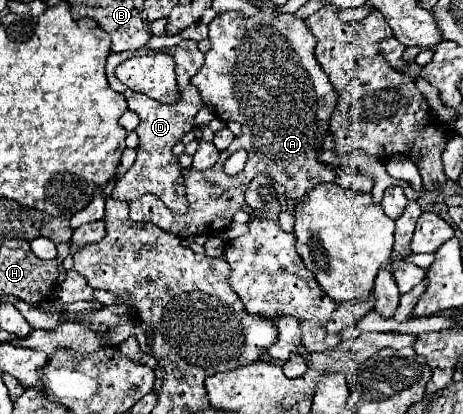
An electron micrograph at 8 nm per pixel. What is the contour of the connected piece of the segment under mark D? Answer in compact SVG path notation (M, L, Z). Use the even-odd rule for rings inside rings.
M182 40L180 44L168 48L166 52L172 55L174 62L176 62L176 82L178 82L178 90L180 90L180 100L174 102L174 104L164 104L164 102L158 102L158 100L150 100L148 96L142 96L142 94L138 94L134 90L126 88L120 80L116 80L114 70L116 70L116 66L120 62L124 62L126 58L151 54L151 51L141 48L133 51L112 52L108 56L108 60L106 60L106 78L108 78L108 84L112 86L112 90L122 92L126 96L128 108L134 110L134 112L138 112L138 116L140 116L140 124L136 128L136 134L140 138L140 144L136 148L136 152L138 152L136 162L132 164L132 168L124 176L118 178L118 182L116 182L114 190L112 190L112 198L134 200L134 198L138 198L142 194L152 192L152 194L160 196L160 200L166 204L168 210L172 210L174 214L182 216L182 214L188 212L188 200L186 200L182 166L180 166L178 158L172 154L172 146L176 142L180 142L180 138L194 128L194 116L204 106L198 88L192 86L192 82L190 82L190 78L198 72L198 66L202 66L204 54L198 50L198 46L196 46L194 40Z

